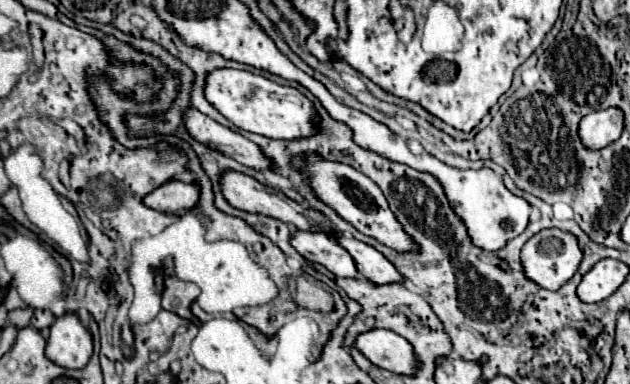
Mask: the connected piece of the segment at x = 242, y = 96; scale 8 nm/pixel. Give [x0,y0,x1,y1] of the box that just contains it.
[204,68,316,138]

